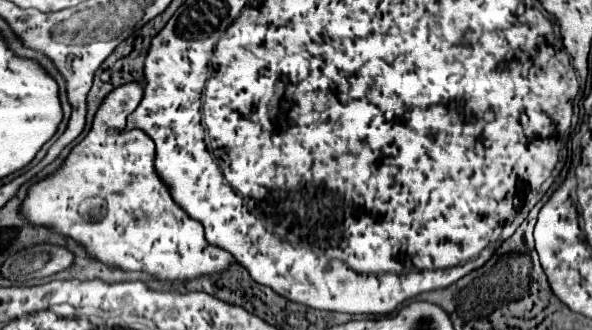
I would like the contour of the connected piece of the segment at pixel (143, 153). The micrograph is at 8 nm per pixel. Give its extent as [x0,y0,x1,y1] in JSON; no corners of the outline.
[20,82,234,282]

